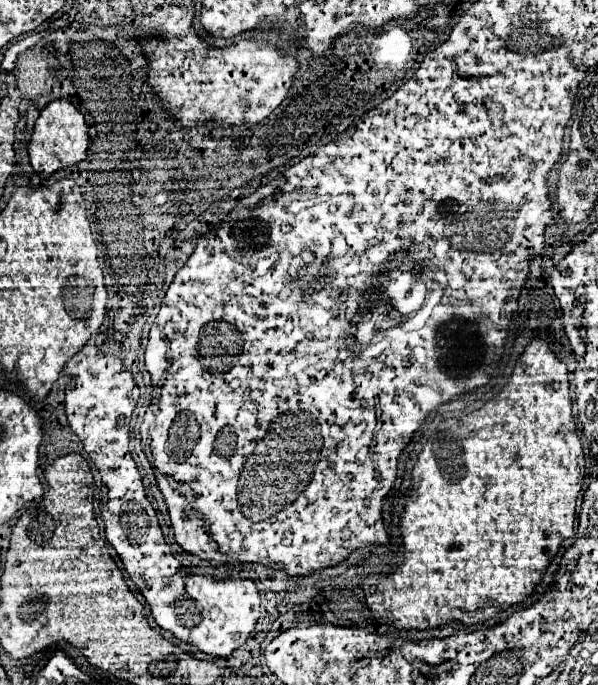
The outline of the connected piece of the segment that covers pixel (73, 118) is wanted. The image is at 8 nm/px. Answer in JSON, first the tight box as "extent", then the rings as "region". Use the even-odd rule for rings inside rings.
{"extent":[28,100,88,174],"region":[[[54,100],[50,102],[40,118],[36,120],[36,128],[32,134],[32,140],[28,144],[28,156],[30,164],[36,174],[54,174],[66,166],[74,166],[82,160],[86,160],[88,152],[88,128],[84,124],[84,116],[68,102],[68,100]]]}

